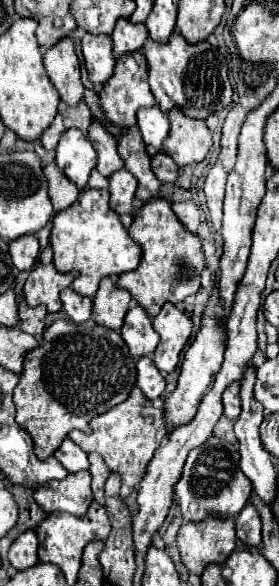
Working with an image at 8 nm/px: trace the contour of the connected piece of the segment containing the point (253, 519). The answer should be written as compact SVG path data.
M247 504L237 516L237 538L247 546L261 544L261 518L253 504Z

